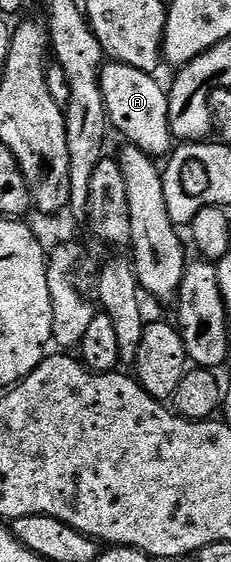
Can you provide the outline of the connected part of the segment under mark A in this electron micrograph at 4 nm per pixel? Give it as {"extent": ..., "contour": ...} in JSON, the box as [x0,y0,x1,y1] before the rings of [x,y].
{"extent":[98,60,176,160],"contour":[[[113,60],[103,65],[98,79],[104,96],[109,125],[113,129],[115,126],[126,137],[125,141],[129,145],[140,148],[155,160],[165,159],[176,142],[168,116],[170,95],[167,87],[161,86],[154,74],[145,74],[140,72],[140,68],[132,68],[128,64]]]}

